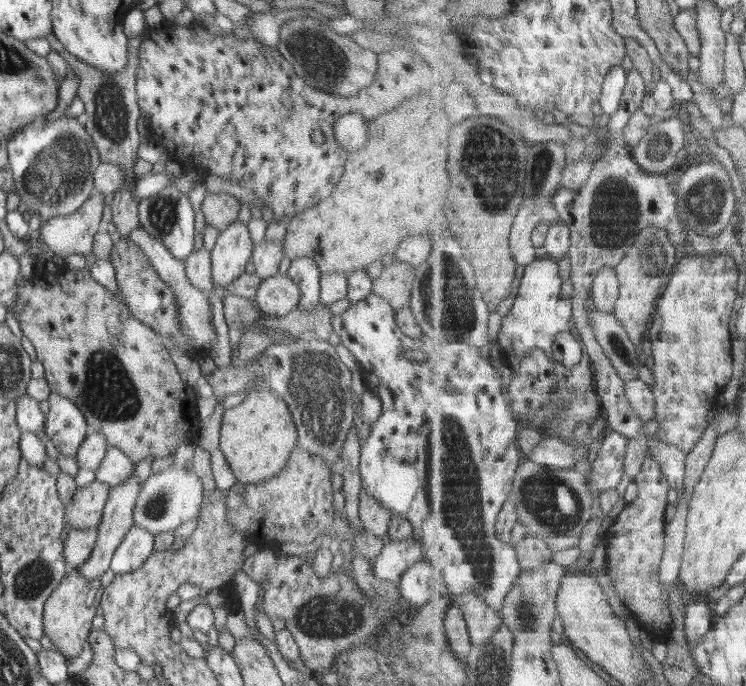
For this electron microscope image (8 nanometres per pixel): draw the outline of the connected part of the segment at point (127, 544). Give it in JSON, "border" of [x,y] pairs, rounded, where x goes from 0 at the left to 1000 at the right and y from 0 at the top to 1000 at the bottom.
{"border":[[[178,764],[150,812],[146,828],[155,838],[188,828],[193,818],[208,805],[208,781],[198,773]]]}

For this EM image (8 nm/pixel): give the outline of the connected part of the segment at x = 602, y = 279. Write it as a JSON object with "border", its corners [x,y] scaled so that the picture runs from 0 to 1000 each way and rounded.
{"border":[[[810,389],[799,405],[794,420],[794,434],[799,446],[814,456],[823,456],[827,450],[835,411],[826,389]]]}

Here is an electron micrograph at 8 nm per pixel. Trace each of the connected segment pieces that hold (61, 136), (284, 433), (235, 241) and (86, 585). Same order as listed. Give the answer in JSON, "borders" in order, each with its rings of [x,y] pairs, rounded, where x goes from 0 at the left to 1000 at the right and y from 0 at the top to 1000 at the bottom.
{"borders":[[[[84,168],[64,179],[46,175],[36,182],[29,182],[9,204],[7,214],[29,297],[34,297],[38,306],[52,309],[55,321],[56,315],[64,315],[64,319],[68,319],[74,315],[101,310],[129,278],[125,257],[127,243],[134,239],[133,226],[125,211],[123,200],[103,172]]],[[[342,566],[319,592],[302,598],[295,627],[295,656],[320,704],[346,704],[370,695],[398,650],[394,609],[370,574]]],[[[314,322],[291,345],[283,370],[283,404],[303,420],[328,397],[332,379],[339,372],[338,344],[324,322]]],[[[105,829],[88,835],[80,851],[68,863],[58,886],[58,920],[91,962],[110,953],[110,945],[121,929],[123,902],[134,882],[138,857],[133,844],[118,845]]]]}

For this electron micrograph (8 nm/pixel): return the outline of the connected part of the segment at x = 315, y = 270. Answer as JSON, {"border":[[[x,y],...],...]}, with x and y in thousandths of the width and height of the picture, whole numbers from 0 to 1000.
{"border":[[[395,376],[385,395],[385,401],[403,423],[402,452],[417,453],[428,440],[430,394],[420,376]]]}

